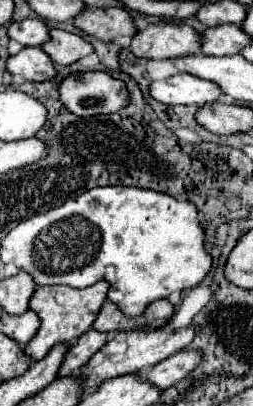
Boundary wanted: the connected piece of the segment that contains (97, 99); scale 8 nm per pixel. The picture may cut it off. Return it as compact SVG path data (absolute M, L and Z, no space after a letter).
M101 70L67 76L59 92L63 106L77 116L113 114L129 104L127 84Z

